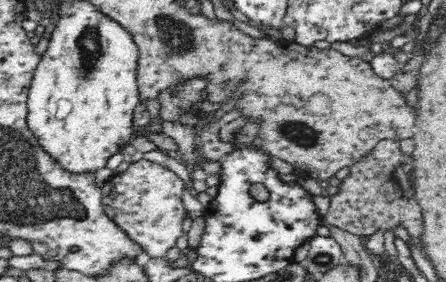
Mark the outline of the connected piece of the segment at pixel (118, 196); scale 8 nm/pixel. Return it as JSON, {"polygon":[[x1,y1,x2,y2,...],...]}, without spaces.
{"polygon":[[140,159,131,163,123,172,116,172,101,186,102,208,111,217,114,223,120,225,125,235,142,246,150,258,166,258,168,250,176,245,176,240,182,236,182,222,188,217,182,205,182,190,184,181,176,174,166,170,159,164]]}

